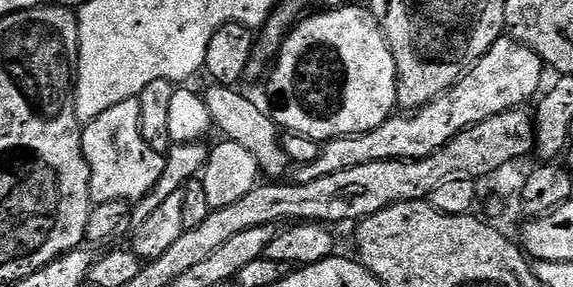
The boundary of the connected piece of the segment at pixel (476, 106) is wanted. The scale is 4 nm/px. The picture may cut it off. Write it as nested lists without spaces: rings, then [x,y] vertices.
[[[510,36],[500,37],[478,59],[476,66],[471,69],[466,76],[459,81],[450,91],[446,91],[438,99],[426,103],[420,109],[409,112],[407,115],[393,115],[385,119],[381,125],[374,127],[365,133],[356,133],[352,137],[336,137],[333,141],[327,142],[321,148],[318,159],[314,159],[305,165],[296,165],[294,169],[294,180],[298,183],[311,183],[313,179],[322,179],[322,175],[334,175],[337,171],[350,171],[350,167],[362,167],[362,163],[378,163],[379,161],[417,161],[434,151],[438,151],[450,139],[454,139],[462,131],[498,115],[502,111],[510,111],[527,106],[528,100],[541,92],[540,84],[544,81],[546,66],[544,61],[535,53],[530,51],[522,43],[518,43]]]

